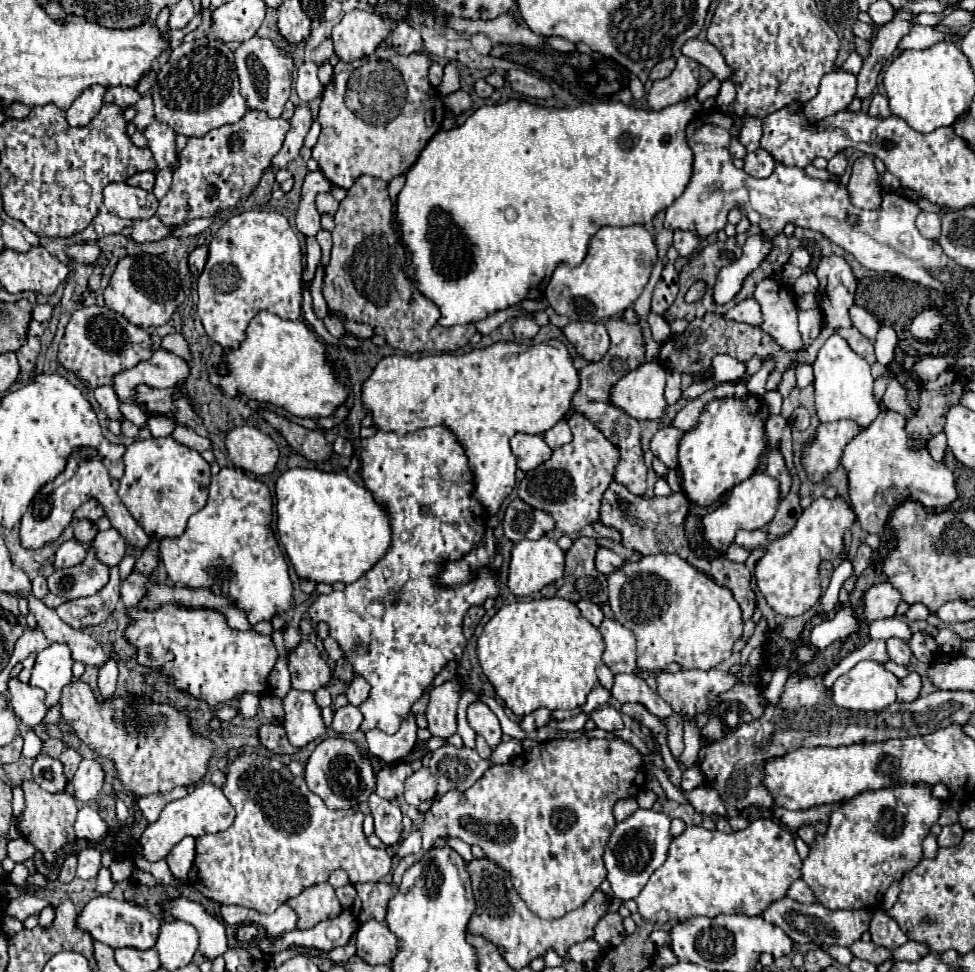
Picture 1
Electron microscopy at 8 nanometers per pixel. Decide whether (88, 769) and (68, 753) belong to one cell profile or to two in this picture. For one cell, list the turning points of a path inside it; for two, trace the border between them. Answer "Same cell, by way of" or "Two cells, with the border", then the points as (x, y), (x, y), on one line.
Two cells, with the border (70, 783), (72, 781), (72, 777), (75, 775), (75, 772), (77, 772), (77, 768), (81, 763), (82, 757)

